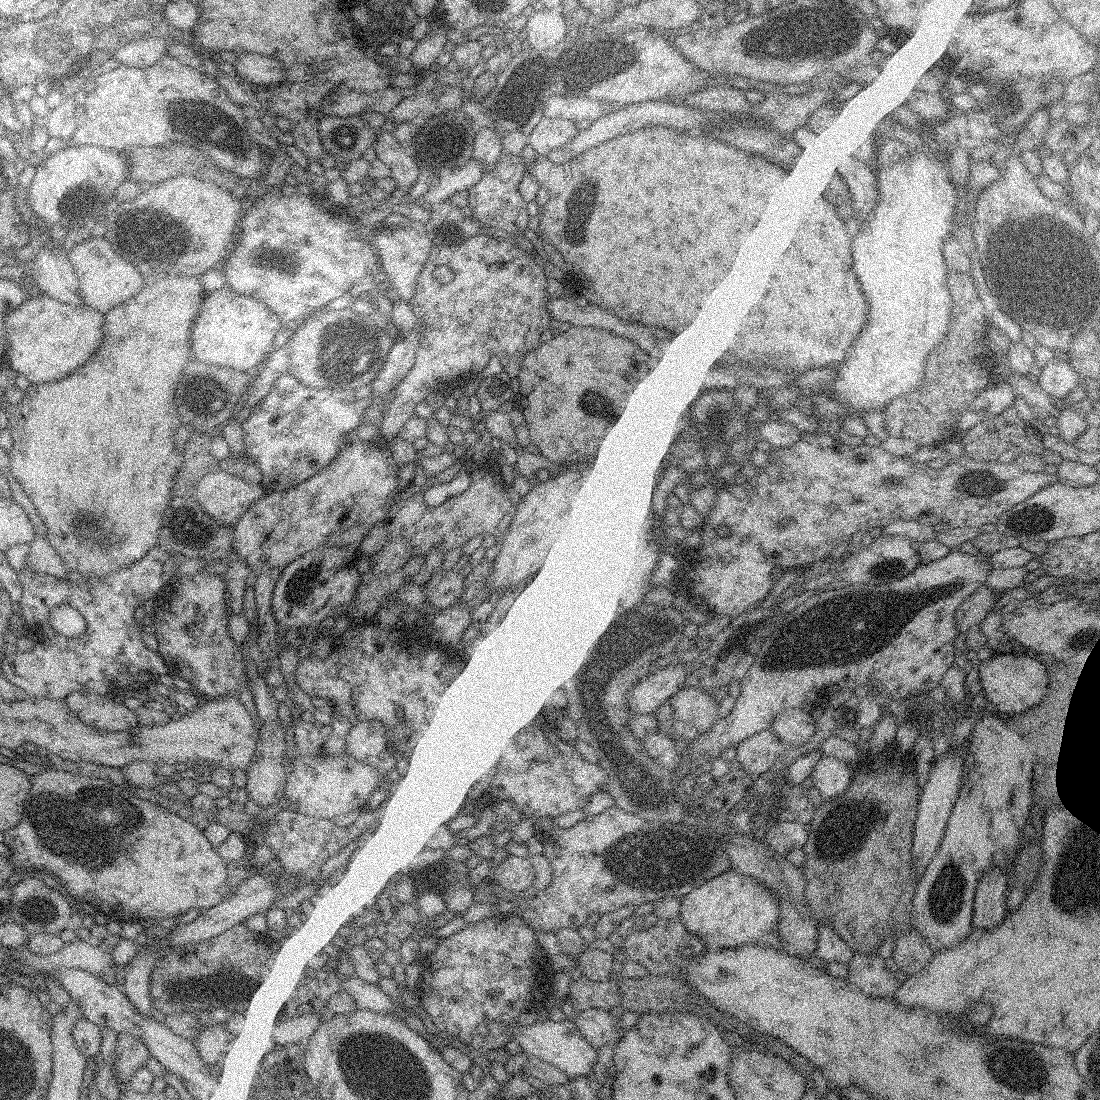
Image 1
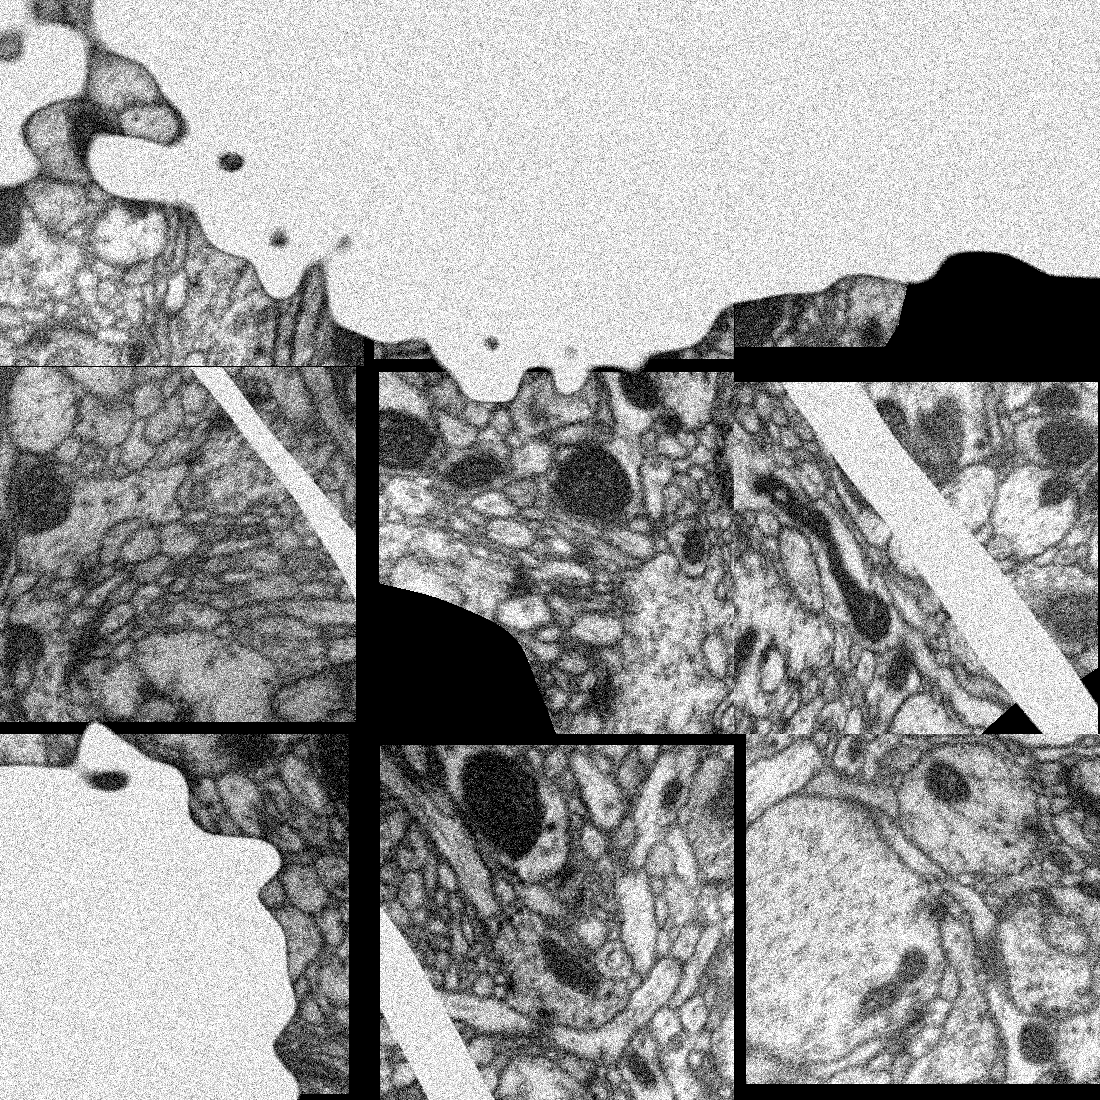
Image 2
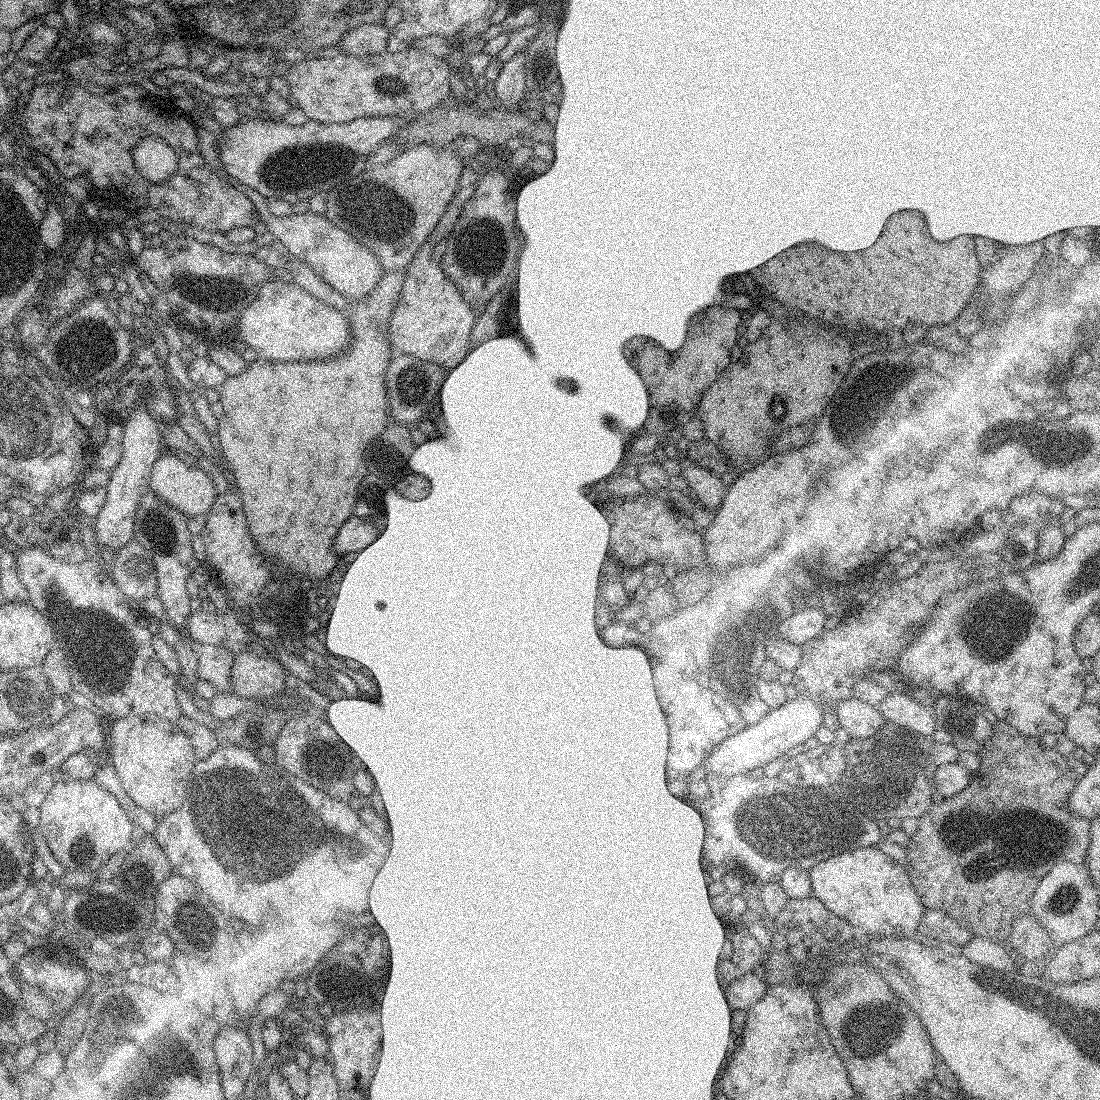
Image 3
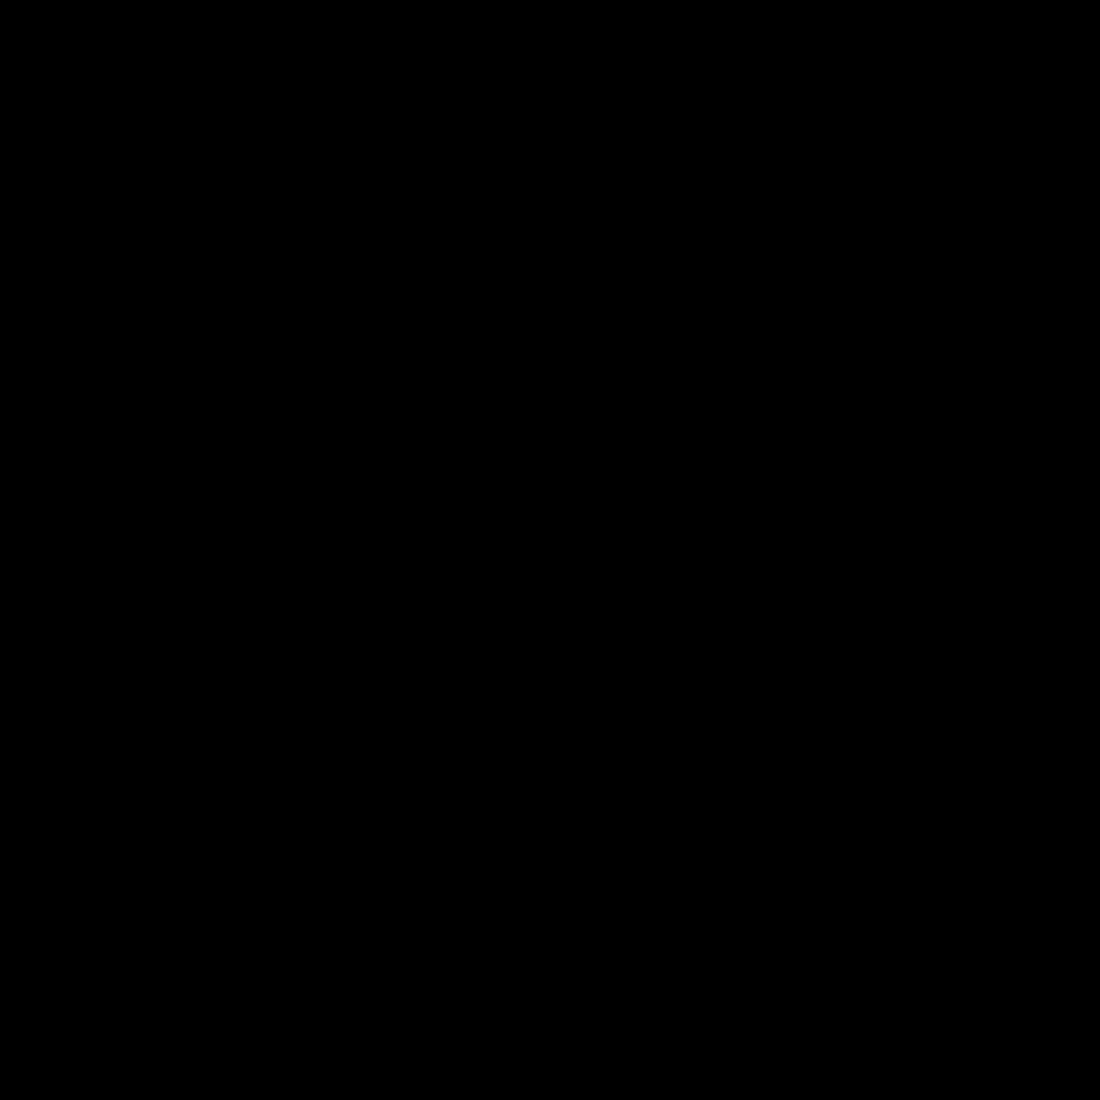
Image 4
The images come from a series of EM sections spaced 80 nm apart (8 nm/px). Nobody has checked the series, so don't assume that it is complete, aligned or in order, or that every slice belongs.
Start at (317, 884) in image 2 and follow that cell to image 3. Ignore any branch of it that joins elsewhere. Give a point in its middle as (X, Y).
(860, 721)

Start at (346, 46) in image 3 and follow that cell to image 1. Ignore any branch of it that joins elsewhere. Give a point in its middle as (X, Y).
(140, 54)

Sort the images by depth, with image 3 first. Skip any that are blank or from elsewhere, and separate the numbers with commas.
3, 1, 2

